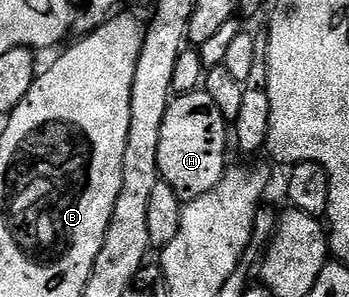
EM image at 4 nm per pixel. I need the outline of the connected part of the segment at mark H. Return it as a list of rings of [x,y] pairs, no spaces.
[[[201,88],[189,94],[178,94],[173,97],[166,108],[166,120],[162,120],[162,140],[158,140],[158,168],[163,182],[170,184],[174,192],[185,203],[198,196],[206,196],[218,180],[222,180],[228,158],[228,142],[230,146],[230,126],[218,112],[218,104],[210,100],[208,91]]]

